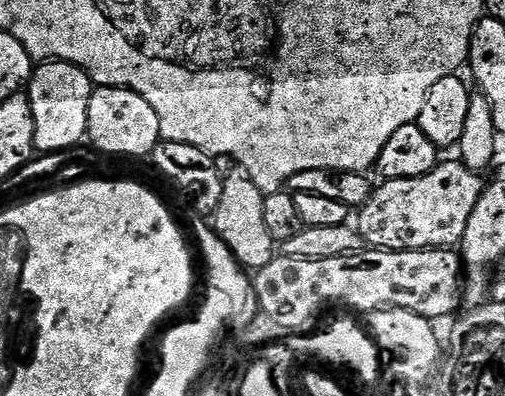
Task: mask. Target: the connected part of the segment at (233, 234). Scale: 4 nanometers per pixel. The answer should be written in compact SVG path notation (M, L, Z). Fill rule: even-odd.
M235 173L223 175L222 200L218 200L218 208L216 213L211 215L210 222L216 235L228 245L236 261L244 267L245 271L255 272L266 268L266 264L270 264L272 259L277 257L278 246L273 242L264 223L262 204L265 195L258 188L258 184L250 180L248 174Z

